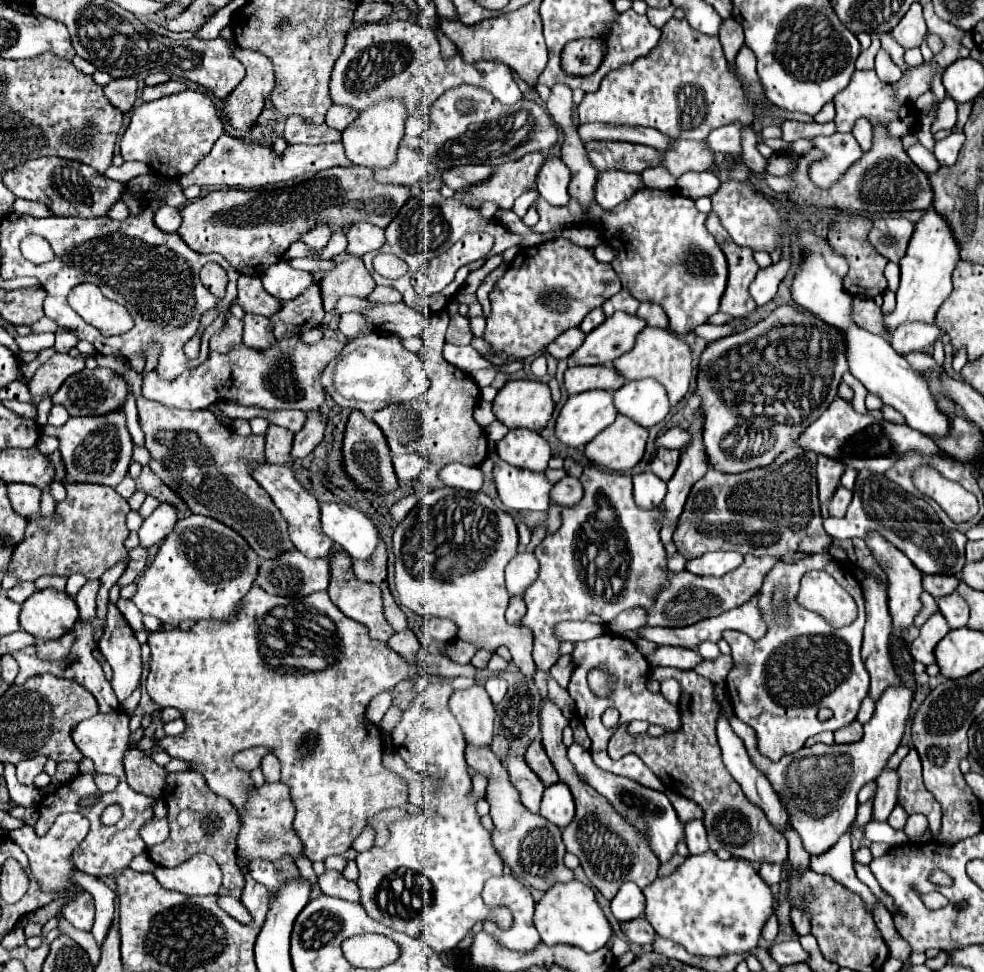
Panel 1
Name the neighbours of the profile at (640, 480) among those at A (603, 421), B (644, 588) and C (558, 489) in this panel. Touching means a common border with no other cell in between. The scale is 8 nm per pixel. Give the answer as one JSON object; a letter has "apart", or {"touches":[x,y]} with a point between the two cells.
{"A":"apart","B":{"touches":[636,502]},"C":"apart"}

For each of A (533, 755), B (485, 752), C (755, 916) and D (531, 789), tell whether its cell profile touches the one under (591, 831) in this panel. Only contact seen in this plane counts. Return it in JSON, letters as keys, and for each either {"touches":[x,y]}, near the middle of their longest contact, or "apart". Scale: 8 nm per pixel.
{"A":{"touches":[549,759]},"B":{"touches":[562,840]},"C":{"touches":[649,883]},"D":"apart"}

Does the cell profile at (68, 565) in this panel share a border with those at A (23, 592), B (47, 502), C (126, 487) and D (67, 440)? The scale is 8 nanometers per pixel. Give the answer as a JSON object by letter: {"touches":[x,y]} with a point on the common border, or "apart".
{"A":{"touches":[18,583]},"B":{"touches":[51,513]},"C":{"touches":[120,495]},"D":{"touches":[91,483]}}

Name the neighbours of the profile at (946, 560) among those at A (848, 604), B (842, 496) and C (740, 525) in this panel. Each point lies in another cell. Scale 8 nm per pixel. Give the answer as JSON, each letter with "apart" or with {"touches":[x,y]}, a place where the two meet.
{"A":"apart","B":{"touches":[846,508]},"C":{"touches":[824,529]}}

